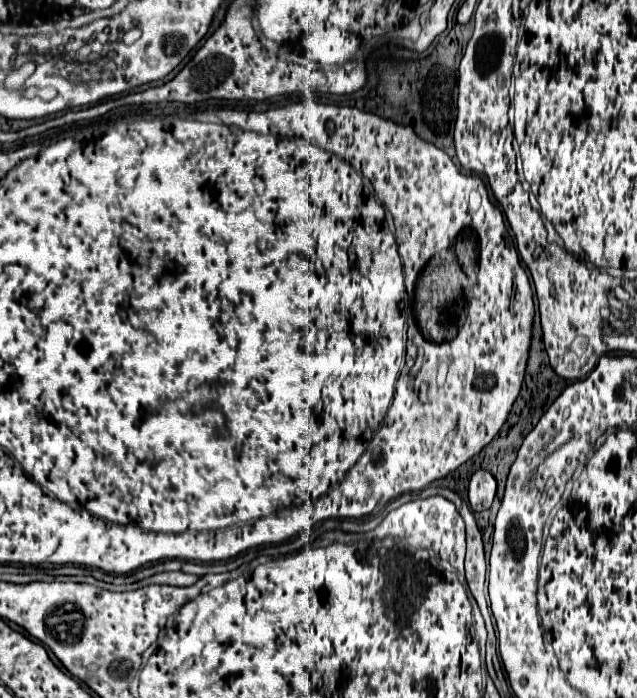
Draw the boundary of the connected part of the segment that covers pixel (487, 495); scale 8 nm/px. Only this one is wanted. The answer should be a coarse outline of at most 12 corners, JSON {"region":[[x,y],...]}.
{"region":[[488,470],[470,478],[468,502],[472,512],[492,506],[496,480]]}

